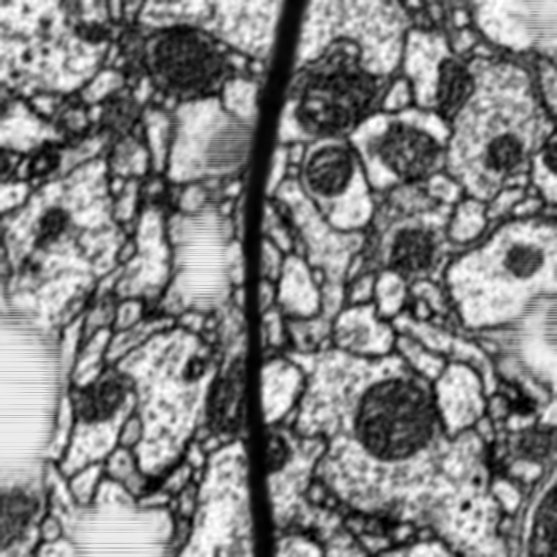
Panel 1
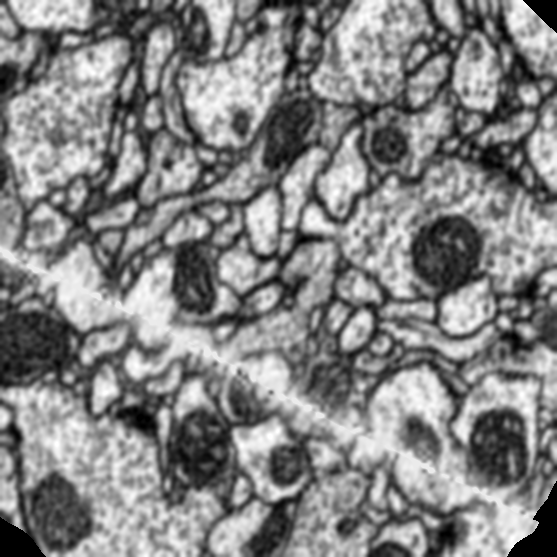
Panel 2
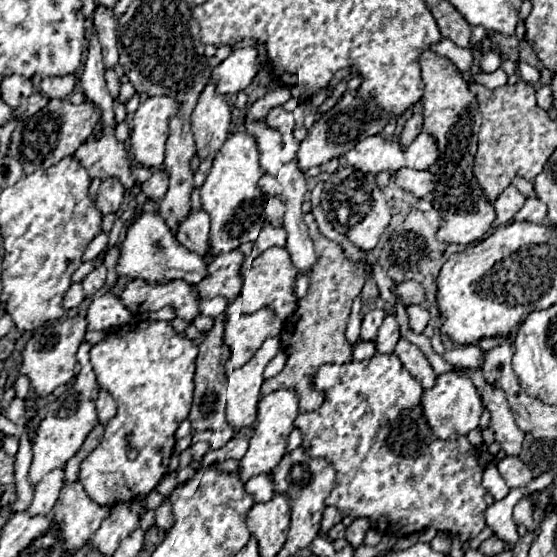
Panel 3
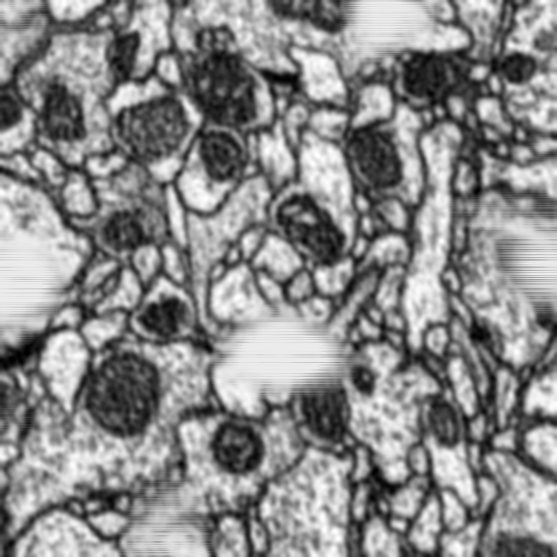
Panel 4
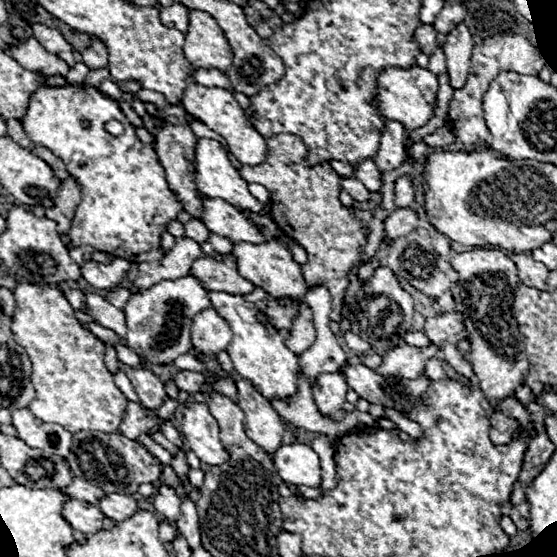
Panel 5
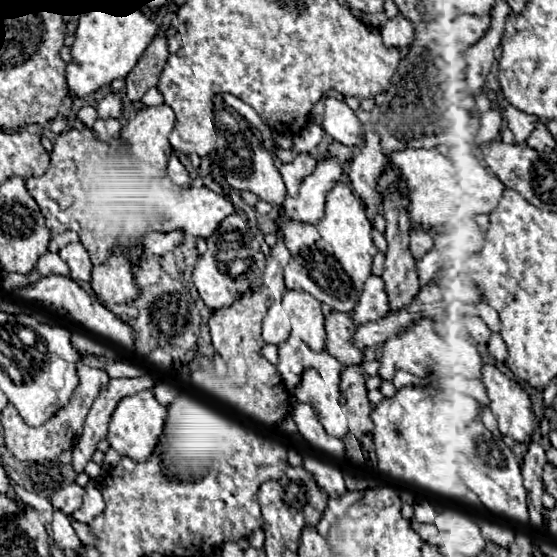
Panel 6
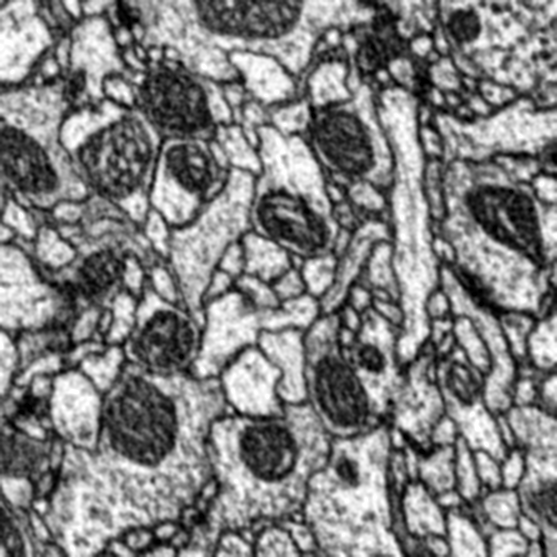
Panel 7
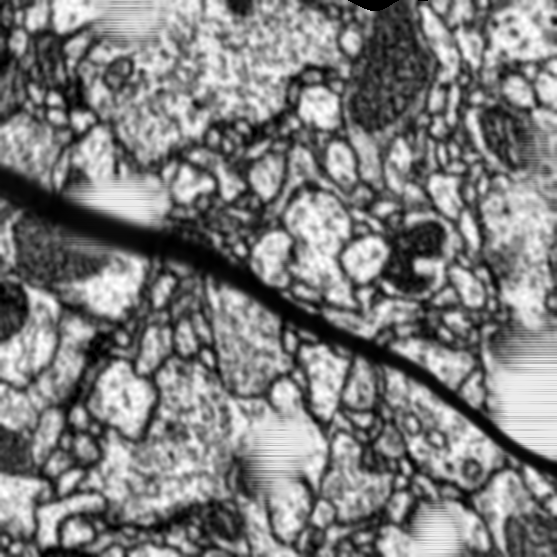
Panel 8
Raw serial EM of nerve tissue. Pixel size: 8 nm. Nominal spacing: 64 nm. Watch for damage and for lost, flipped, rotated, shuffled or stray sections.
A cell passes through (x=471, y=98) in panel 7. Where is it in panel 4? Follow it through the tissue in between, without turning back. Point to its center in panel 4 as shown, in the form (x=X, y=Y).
(x=520, y=154)

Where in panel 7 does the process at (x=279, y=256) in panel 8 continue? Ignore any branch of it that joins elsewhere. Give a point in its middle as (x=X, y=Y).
(x=239, y=154)

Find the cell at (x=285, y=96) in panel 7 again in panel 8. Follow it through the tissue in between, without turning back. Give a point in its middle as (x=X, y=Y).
(x=319, y=108)

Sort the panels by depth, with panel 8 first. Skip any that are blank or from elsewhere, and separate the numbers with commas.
8, 5, 3, 6, 2, 1, 4, 7

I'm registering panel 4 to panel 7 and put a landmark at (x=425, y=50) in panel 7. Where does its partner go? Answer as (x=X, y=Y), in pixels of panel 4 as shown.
(x=475, y=85)

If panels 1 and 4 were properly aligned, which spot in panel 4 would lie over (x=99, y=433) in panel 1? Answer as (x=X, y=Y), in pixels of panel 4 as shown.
(x=449, y=461)

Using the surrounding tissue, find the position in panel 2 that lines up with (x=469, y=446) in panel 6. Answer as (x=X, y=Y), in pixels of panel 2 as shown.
(x=206, y=42)

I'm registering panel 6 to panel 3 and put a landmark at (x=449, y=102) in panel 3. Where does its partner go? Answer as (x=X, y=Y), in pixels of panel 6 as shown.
(x=142, y=154)

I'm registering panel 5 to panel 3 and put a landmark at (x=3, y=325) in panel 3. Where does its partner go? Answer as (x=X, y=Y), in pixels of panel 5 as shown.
(x=3, y=293)

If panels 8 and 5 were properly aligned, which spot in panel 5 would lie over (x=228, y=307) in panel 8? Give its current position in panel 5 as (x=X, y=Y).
(x=329, y=207)

